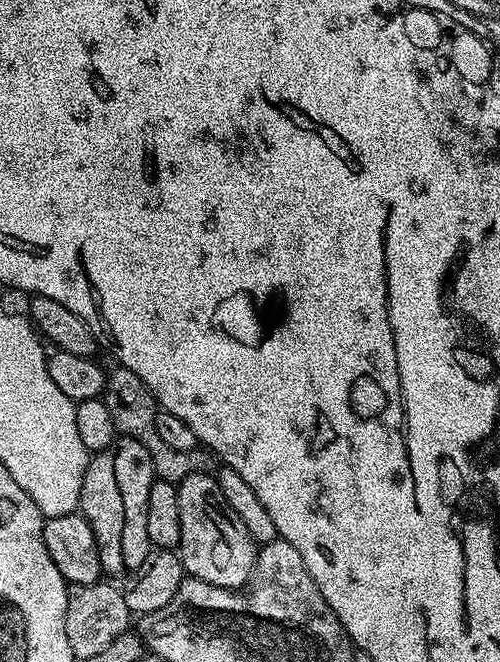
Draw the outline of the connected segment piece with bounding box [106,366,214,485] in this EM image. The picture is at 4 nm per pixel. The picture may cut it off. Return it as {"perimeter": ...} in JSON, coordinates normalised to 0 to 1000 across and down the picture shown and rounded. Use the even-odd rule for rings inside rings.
{"perimeter":[[[232,553],[226,557],[226,562],[218,560],[212,568],[212,609],[220,619],[220,631],[228,631],[228,644],[240,659],[268,662],[276,668],[284,668],[284,674],[292,674],[292,680],[300,680],[306,715],[318,724],[348,733],[360,731],[364,722],[390,713],[422,715],[426,711],[424,699],[428,699],[422,681],[358,683],[340,680],[340,674],[332,674],[332,668],[324,668],[324,662],[316,662],[312,648],[316,612],[300,595],[300,589],[284,577],[284,571],[276,571],[276,565],[268,565],[256,556]]]}

